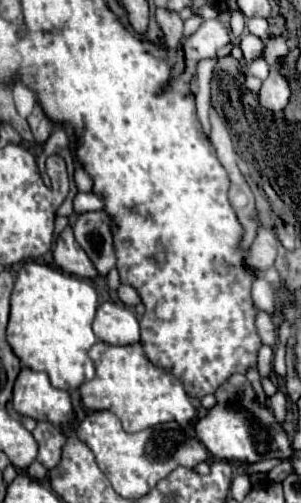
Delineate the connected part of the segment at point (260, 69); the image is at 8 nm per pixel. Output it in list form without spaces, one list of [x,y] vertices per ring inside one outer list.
[[[256,58],[254,62],[250,62],[250,64],[248,64],[246,74],[250,74],[250,76],[256,76],[256,78],[264,80],[264,78],[268,76],[268,64],[264,62],[264,58]]]

